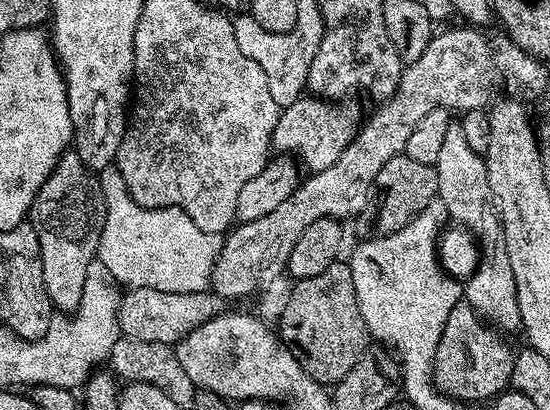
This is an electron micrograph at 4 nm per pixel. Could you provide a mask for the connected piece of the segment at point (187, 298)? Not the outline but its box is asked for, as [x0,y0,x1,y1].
[118,288,223,346]

